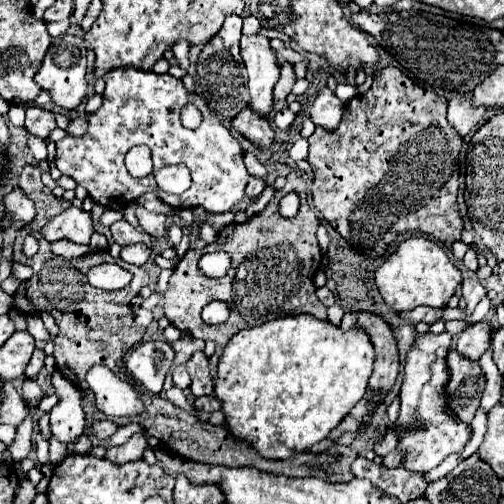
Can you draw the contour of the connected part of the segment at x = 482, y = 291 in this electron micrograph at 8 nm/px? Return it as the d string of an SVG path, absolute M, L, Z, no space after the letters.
M474 277L462 279L462 297L466 299L466 313L472 313L484 295L486 295L486 287L478 279Z

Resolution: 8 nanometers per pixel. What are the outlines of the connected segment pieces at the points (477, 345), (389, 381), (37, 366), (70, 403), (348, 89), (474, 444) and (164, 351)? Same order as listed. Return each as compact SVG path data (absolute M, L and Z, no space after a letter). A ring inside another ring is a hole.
M480 321L480 323L472 323L468 325L460 337L458 337L458 343L456 343L456 351L464 357L470 357L472 361L480 359L480 355L486 351L488 347L488 339L490 339L490 331L492 327L486 323L486 321Z
M356 311L356 313L346 313L342 323L344 329L352 327L364 327L376 347L376 361L374 361L374 371L370 377L370 387L368 391L384 391L388 393L396 381L396 375L400 371L400 353L398 353L398 343L394 337L392 327L386 323L382 315L370 313L370 311Z
M36 349L34 351L34 355L32 355L32 359L30 359L30 363L28 363L28 367L26 367L26 377L30 377L30 379L34 379L36 377L36 373L42 369L42 365L44 365L44 359L46 359L46 355L44 355L44 351L42 349Z
M60 371L52 373L52 387L60 401L50 411L50 429L62 443L70 443L84 431L84 411L78 403L78 391Z
M349 84L337 85L335 93L343 103L347 103L350 99L356 97L357 95L356 88Z
M482 409L476 411L476 417L472 419L470 427L472 427L472 437L470 437L468 445L464 447L464 455L462 455L462 459L470 457L472 453L478 451L478 447L480 447L480 443L482 443L482 437L484 437L484 433L486 433L486 413L484 413Z
M166 341L140 343L128 357L126 369L150 393L160 393L166 373L174 361L174 349Z

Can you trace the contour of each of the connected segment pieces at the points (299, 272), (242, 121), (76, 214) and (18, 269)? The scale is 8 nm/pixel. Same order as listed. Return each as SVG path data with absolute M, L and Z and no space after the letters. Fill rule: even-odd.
M290 173L284 189L298 189L300 193L300 211L294 219L286 219L278 213L278 201L284 195L284 191L278 191L262 213L254 215L244 223L230 223L222 227L218 231L216 241L210 243L206 249L189 249L180 258L169 279L162 303L164 315L180 331L188 329L188 333L192 333L194 337L204 341L210 339L216 343L216 353L209 358L213 379L218 376L220 355L234 333L284 315L312 313L318 319L326 319L328 307L316 297L316 287L312 283L322 261L322 251L316 239L320 219L308 205L306 181L300 175ZM215 251L226 251L232 257L232 269L222 279L210 279L198 269L201 255ZM214 299L220 299L230 307L230 319L224 325L216 327L206 325L200 317L202 307Z
M244 107L232 119L232 127L236 131L240 131L242 135L246 135L256 145L260 145L262 149L268 149L274 139L274 129L270 127L268 117L256 117L256 113L252 113L252 109L248 109L248 107Z
M68 207L64 213L56 215L42 229L44 237L54 243L58 239L70 239L74 243L88 243L92 235L92 213L80 207Z
M15 261L12 264L11 273L21 281L26 281L33 275L33 271L30 266Z

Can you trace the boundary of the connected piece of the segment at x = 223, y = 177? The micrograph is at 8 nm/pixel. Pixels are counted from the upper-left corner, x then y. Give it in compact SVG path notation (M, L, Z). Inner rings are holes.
M118 67L104 75L106 91L102 107L86 115L88 117L88 131L82 137L64 137L56 143L56 167L76 179L88 195L104 207L122 209L124 203L142 197L144 193L156 193L164 203L174 209L188 209L188 207L204 207L210 213L226 213L234 205L244 199L244 189L248 183L248 171L242 161L242 149L238 139L234 137L232 129L224 125L208 109L206 101L198 95L190 95L180 79L172 75L156 75L152 71L140 71L134 67ZM186 103L194 103L202 111L202 123L198 129L186 129L180 123L180 109ZM134 145L148 145L154 159L154 171L184 163L192 173L192 187L190 197L186 191L182 195L170 195L160 191L154 181L154 173L136 179L124 167L124 155Z

